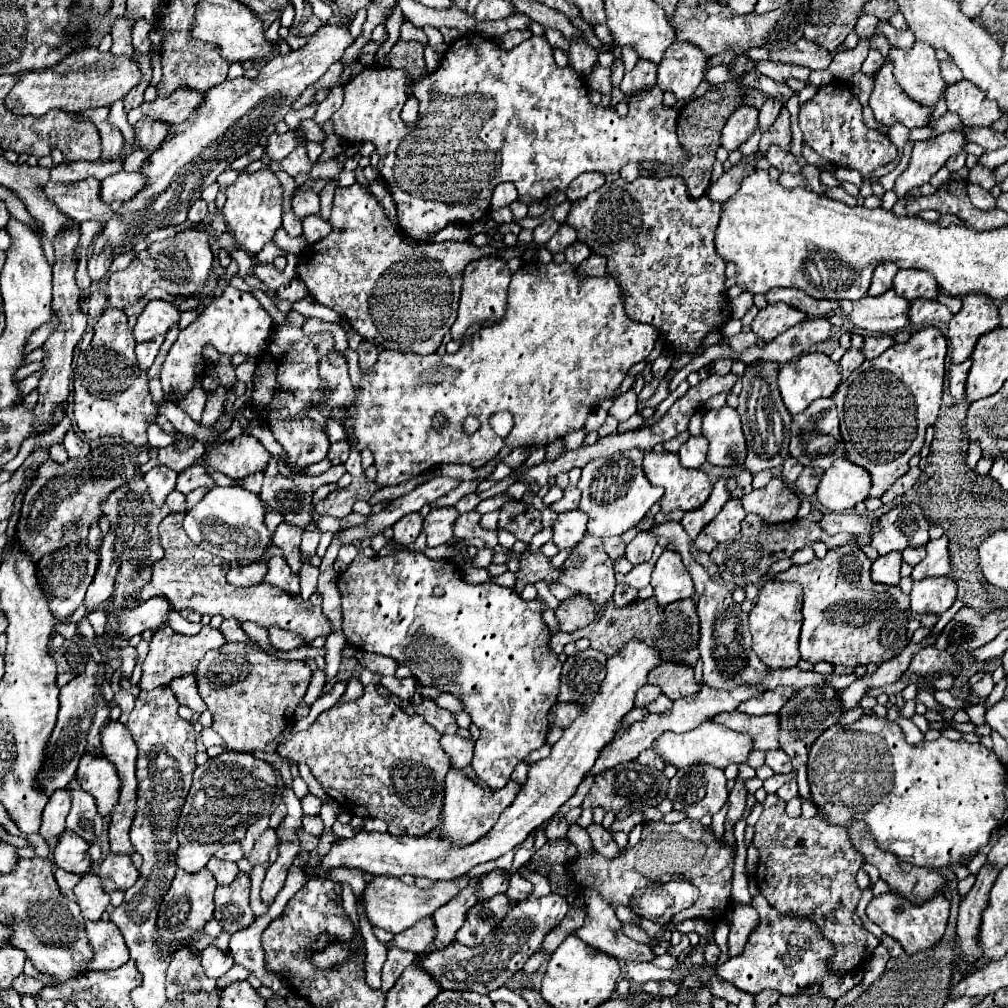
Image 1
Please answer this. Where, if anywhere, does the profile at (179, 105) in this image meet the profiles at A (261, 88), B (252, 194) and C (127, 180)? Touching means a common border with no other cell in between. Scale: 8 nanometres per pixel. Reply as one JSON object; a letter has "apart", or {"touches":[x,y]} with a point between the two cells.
{"A":{"touches":[192,112]},"B":"apart","C":"apart"}

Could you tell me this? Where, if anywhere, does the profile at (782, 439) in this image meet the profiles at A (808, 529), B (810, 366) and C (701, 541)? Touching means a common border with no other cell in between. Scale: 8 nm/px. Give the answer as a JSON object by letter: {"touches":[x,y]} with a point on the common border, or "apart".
{"A":"apart","B":{"touches":[781,395]},"C":"apart"}

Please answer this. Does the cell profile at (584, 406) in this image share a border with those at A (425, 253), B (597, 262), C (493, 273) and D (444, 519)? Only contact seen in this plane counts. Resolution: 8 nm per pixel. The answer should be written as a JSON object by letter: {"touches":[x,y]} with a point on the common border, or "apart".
{"A":{"touches":[407,352]},"B":{"touches":[590,274]},"C":{"touches":[507,304]},"D":"apart"}

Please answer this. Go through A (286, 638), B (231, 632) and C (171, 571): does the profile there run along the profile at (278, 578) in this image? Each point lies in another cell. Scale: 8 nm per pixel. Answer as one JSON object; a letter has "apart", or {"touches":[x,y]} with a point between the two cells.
{"A":"apart","B":"apart","C":{"touches":[280,588]}}

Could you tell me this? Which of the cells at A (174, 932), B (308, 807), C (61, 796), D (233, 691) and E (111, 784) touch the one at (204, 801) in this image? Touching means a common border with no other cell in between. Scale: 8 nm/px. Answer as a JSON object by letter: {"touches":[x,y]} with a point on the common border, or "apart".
{"A":{"touches":[191,872]},"B":"apart","C":"apart","D":{"touches":[241,751]},"E":"apart"}

